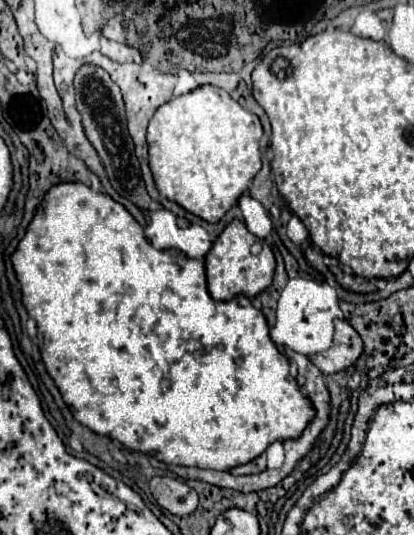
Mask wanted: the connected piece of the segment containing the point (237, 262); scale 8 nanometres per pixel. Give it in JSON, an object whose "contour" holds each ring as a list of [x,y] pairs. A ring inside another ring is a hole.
{"contour":[[[232,220],[216,238],[210,252],[206,254],[206,278],[208,278],[208,292],[212,294],[212,298],[228,300],[238,294],[254,298],[272,284],[272,274],[276,266],[274,254],[272,252],[252,254],[250,246],[254,240],[256,236],[244,226],[242,220]]]}

